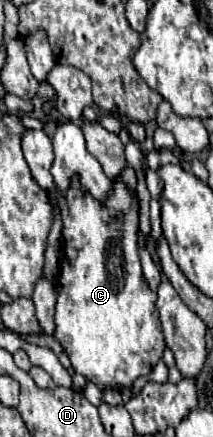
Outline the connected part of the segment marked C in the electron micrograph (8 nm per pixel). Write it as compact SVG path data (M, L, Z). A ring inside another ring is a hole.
M114 180L114 190L106 200L106 206L98 206L98 202L90 198L90 194L78 190L78 182L74 182L66 196L56 194L56 202L64 222L62 236L66 242L66 260L70 272L62 272L56 284L58 300L54 338L68 354L72 368L88 382L96 384L100 390L130 388L136 378L148 376L152 372L154 364L162 358L162 352L166 348L156 308L156 292L148 288L138 256L138 200L124 184Z

